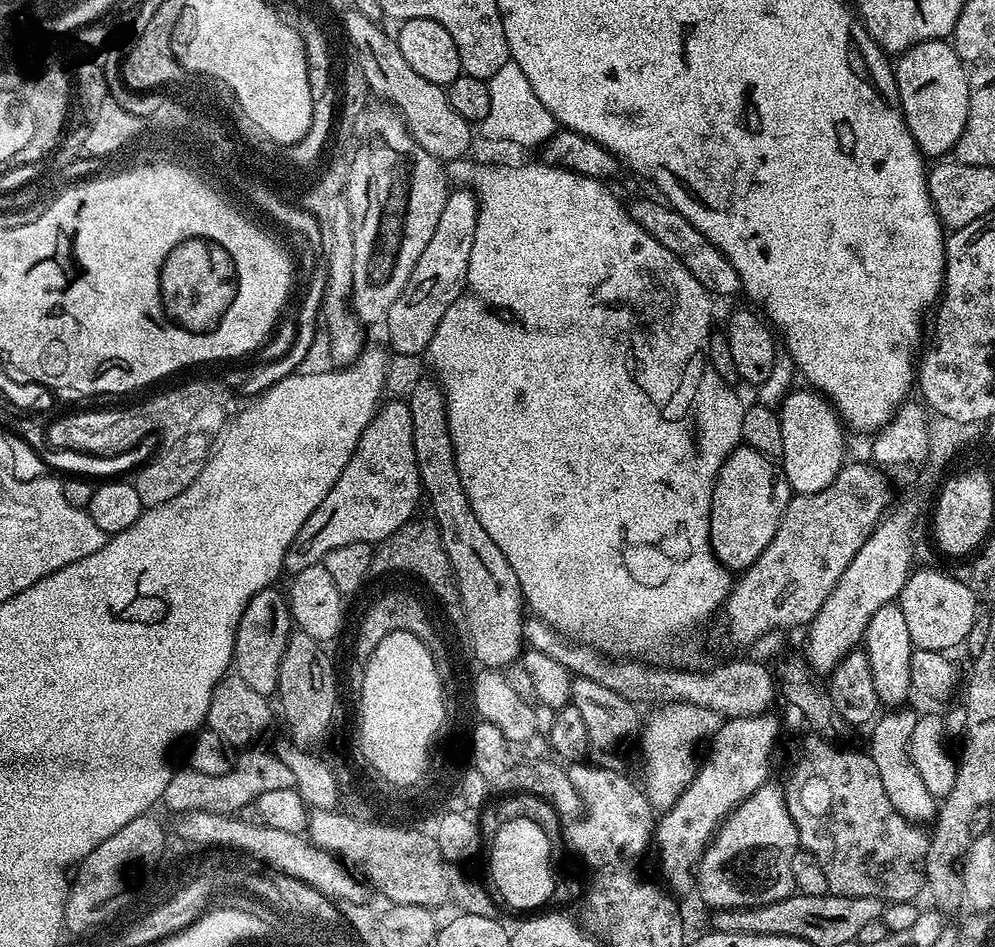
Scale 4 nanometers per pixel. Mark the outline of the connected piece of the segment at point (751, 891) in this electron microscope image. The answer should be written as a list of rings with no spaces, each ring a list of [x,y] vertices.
[[[775,782],[763,784],[754,794],[745,798],[737,808],[724,817],[716,835],[708,843],[704,853],[700,855],[700,862],[696,865],[695,891],[709,904],[709,909],[722,908],[757,908],[770,902],[778,902],[782,898],[793,895],[794,882],[794,854],[801,851],[800,835],[796,829],[794,818],[788,809],[786,792]]]

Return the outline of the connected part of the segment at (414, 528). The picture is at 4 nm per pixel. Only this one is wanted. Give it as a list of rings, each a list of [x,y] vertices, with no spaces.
[[[420,519],[409,520],[387,539],[379,541],[373,549],[371,573],[377,575],[386,572],[410,572],[427,584],[432,596],[442,594],[444,600],[453,603],[459,599],[459,592],[456,588],[453,567],[450,566],[449,555],[446,554],[446,548],[442,544],[441,534],[434,520]]]

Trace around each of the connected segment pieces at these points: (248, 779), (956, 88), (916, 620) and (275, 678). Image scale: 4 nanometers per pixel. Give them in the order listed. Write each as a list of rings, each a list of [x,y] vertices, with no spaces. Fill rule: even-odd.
[[[260,746],[241,751],[244,753],[235,757],[231,770],[221,776],[198,774],[198,770],[187,766],[181,767],[181,772],[180,769],[173,771],[164,791],[163,802],[184,812],[213,812],[227,816],[236,814],[242,806],[255,804],[259,796],[266,791],[293,787],[295,776],[290,766],[280,761],[272,750],[263,752],[256,747]]]
[[[947,39],[927,40],[899,53],[894,71],[900,108],[914,142],[925,157],[947,157],[955,149],[958,138],[962,138],[968,117],[970,72],[965,61]]]
[[[920,568],[909,575],[902,586],[898,603],[906,617],[910,638],[917,649],[947,653],[947,648],[956,648],[967,641],[970,630],[976,624],[978,597],[970,585],[959,575],[947,576],[936,568]]]
[[[279,587],[263,588],[246,606],[242,618],[238,622],[236,641],[234,642],[234,654],[232,663],[235,675],[250,686],[250,690],[256,690],[258,694],[271,697],[277,691],[279,682],[279,666],[282,664],[282,654],[288,645],[288,637],[294,631],[294,621],[291,612],[288,611],[288,602],[283,591]]]

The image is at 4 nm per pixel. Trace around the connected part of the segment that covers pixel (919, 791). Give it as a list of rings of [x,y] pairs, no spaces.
[[[900,706],[885,712],[888,713],[884,717],[881,715],[870,728],[872,729],[870,755],[874,764],[878,766],[878,776],[882,778],[882,786],[886,786],[892,805],[906,819],[913,822],[931,821],[938,811],[938,800],[930,794],[930,790],[926,790],[926,785],[918,774],[918,766],[914,764],[912,757],[912,731],[917,713],[911,712],[908,706]]]

